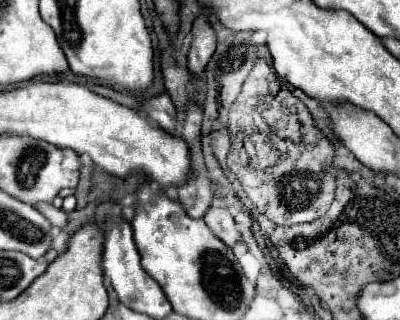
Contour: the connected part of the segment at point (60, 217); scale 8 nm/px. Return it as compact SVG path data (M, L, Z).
M34 205L34 207L36 207L44 217L48 217L54 227L58 227L58 229L66 227L68 215L66 215L62 209L56 209L56 207L52 207L52 205Z

